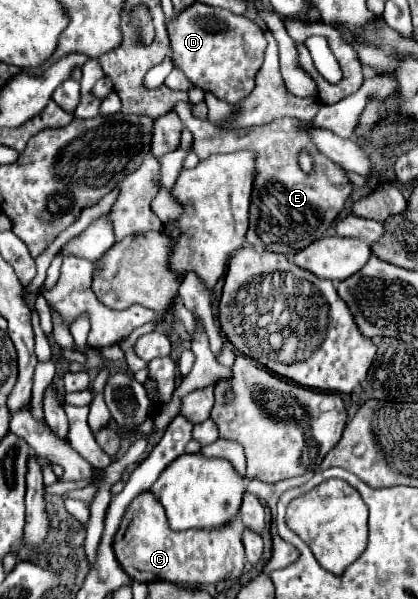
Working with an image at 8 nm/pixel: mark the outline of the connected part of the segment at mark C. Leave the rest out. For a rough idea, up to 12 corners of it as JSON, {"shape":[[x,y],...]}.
{"shape":[[139,493],[115,533],[135,581],[217,583],[245,569],[241,533],[169,529]]}

